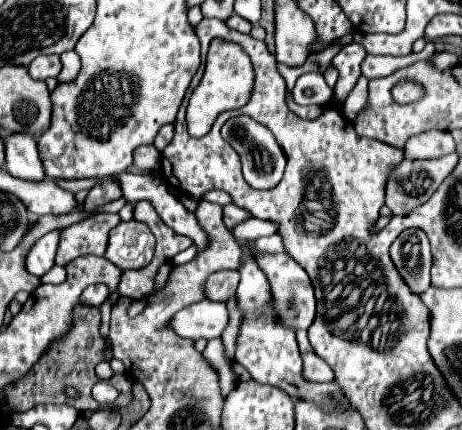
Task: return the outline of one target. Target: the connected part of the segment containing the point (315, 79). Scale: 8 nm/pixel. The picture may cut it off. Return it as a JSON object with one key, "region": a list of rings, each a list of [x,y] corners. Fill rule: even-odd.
{"region":[[[304,73],[298,77],[296,87],[292,91],[292,97],[298,105],[310,105],[310,103],[328,103],[332,95],[332,89],[326,85],[322,73]]]}

